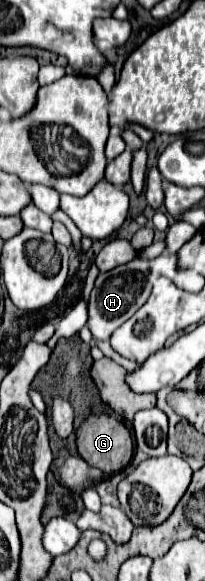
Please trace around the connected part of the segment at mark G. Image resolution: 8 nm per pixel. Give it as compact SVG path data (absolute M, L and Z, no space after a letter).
M93 414L93 416L85 418L81 422L81 426L75 430L75 444L77 444L79 456L89 466L95 466L105 474L121 472L123 468L127 468L131 458L133 458L133 452L135 452L133 438L131 438L127 426L121 420L117 420L113 416L107 416L107 414L99 414L99 416Z

